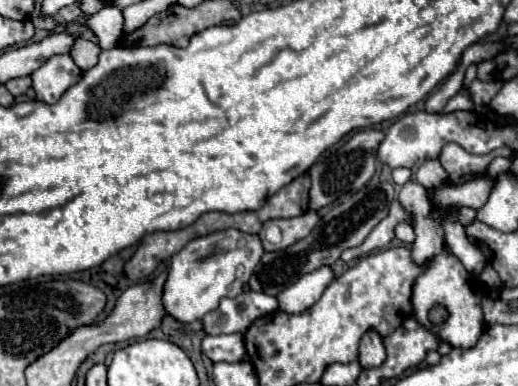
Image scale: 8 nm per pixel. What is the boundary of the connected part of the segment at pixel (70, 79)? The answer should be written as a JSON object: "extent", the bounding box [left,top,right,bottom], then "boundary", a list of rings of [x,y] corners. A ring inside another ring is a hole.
{"extent":[31,55,83,103],"boundary":[[[53,55],[31,75],[35,95],[43,103],[57,103],[81,75],[83,71],[75,65],[71,55]]]}

